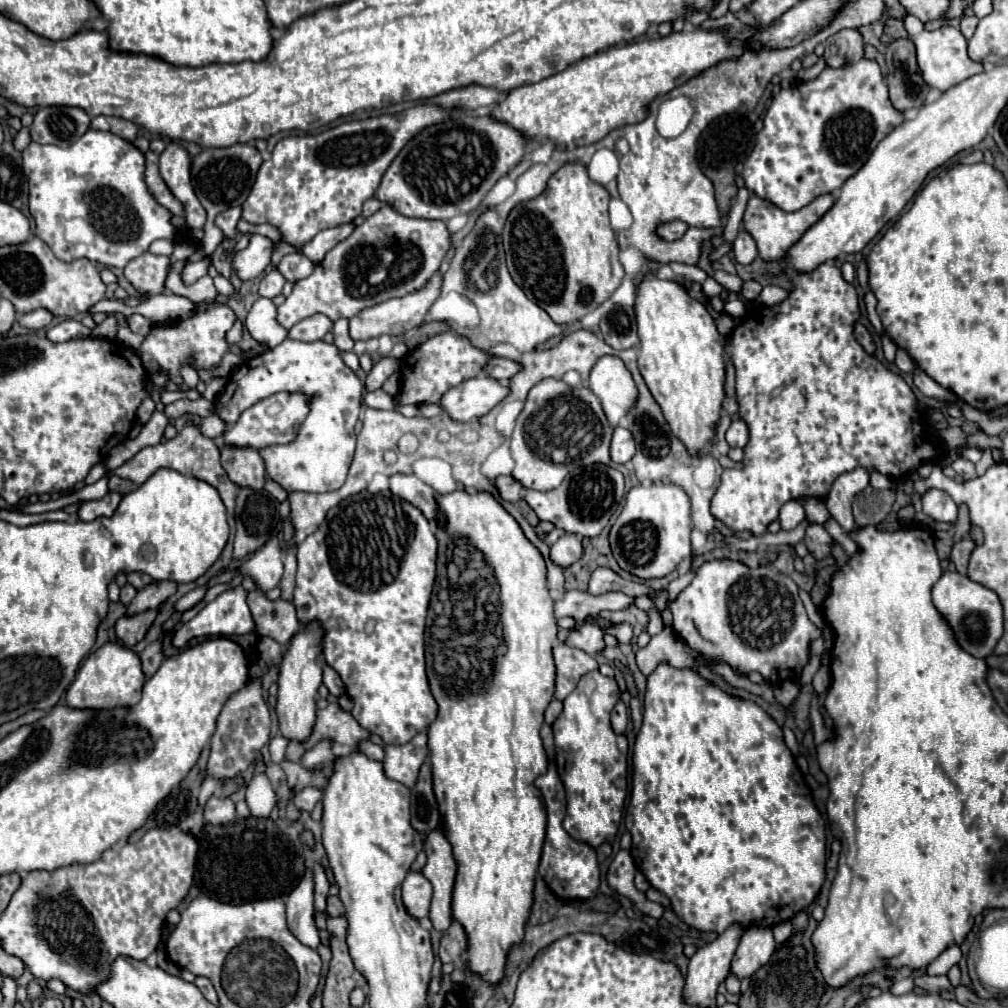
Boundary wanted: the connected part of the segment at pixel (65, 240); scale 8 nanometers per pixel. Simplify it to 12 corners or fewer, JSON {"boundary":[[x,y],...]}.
{"boundary":[[89,129],[23,151],[35,235],[123,269],[177,239],[145,155]]}

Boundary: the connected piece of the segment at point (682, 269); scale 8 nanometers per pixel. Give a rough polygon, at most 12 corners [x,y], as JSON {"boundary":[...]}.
{"boundary":[[671,263],[679,277],[703,281],[707,273],[697,265]]}

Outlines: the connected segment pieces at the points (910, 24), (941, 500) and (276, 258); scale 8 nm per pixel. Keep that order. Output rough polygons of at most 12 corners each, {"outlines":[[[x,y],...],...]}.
{"outlines":[[[907,15],[923,79],[947,91],[983,65],[967,39],[945,25],[927,31]],[[945,491],[923,495],[923,513],[935,521],[955,523],[957,505]],[[281,241],[271,263],[277,265],[287,253],[297,251],[295,245]]]}

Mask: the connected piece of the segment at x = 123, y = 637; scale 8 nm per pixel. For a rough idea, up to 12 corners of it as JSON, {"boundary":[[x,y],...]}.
{"boundary":[[157,611],[133,619],[121,617],[117,639],[137,645],[151,629]]}

